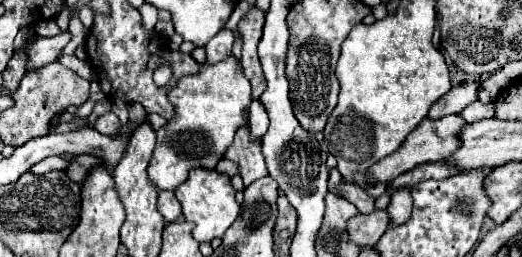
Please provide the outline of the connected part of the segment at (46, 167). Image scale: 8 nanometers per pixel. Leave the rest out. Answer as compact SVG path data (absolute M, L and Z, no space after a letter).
M47 157L47 159L39 161L39 163L35 163L29 171L35 173L35 175L41 175L41 173L47 173L51 169L61 169L63 171L67 165L69 165L69 161L65 157Z

